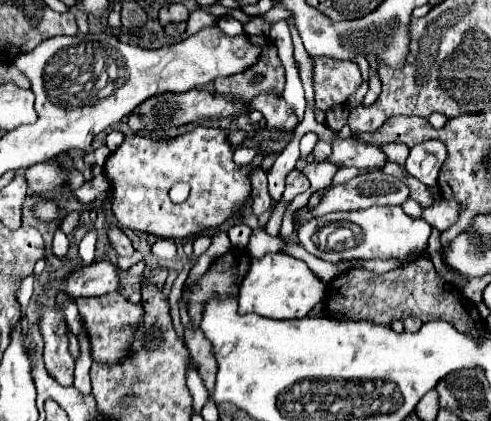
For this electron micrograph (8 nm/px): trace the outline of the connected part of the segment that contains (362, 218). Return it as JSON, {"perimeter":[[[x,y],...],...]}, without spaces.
{"perimeter":[[[370,206],[356,212],[330,212],[322,218],[312,218],[298,226],[300,244],[310,254],[328,262],[342,262],[352,258],[394,258],[400,262],[400,266],[404,266],[426,252],[430,234],[432,226],[428,222],[404,214],[404,210],[398,206]]]}

